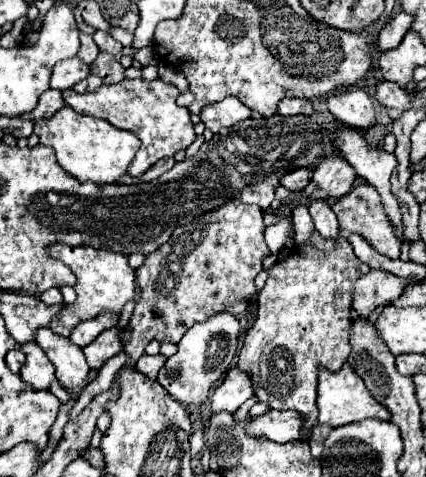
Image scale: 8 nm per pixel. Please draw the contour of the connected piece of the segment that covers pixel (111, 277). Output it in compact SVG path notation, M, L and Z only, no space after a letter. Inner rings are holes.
M51 244L47 246L47 252L53 260L63 262L77 278L77 284L73 286L77 292L77 300L73 304L65 304L63 312L51 322L51 330L59 336L69 336L73 328L89 318L95 318L97 314L105 310L121 312L123 306L135 298L135 270L129 268L127 256L119 256L117 252L103 250L103 248L91 248L91 246L67 246L67 244Z

